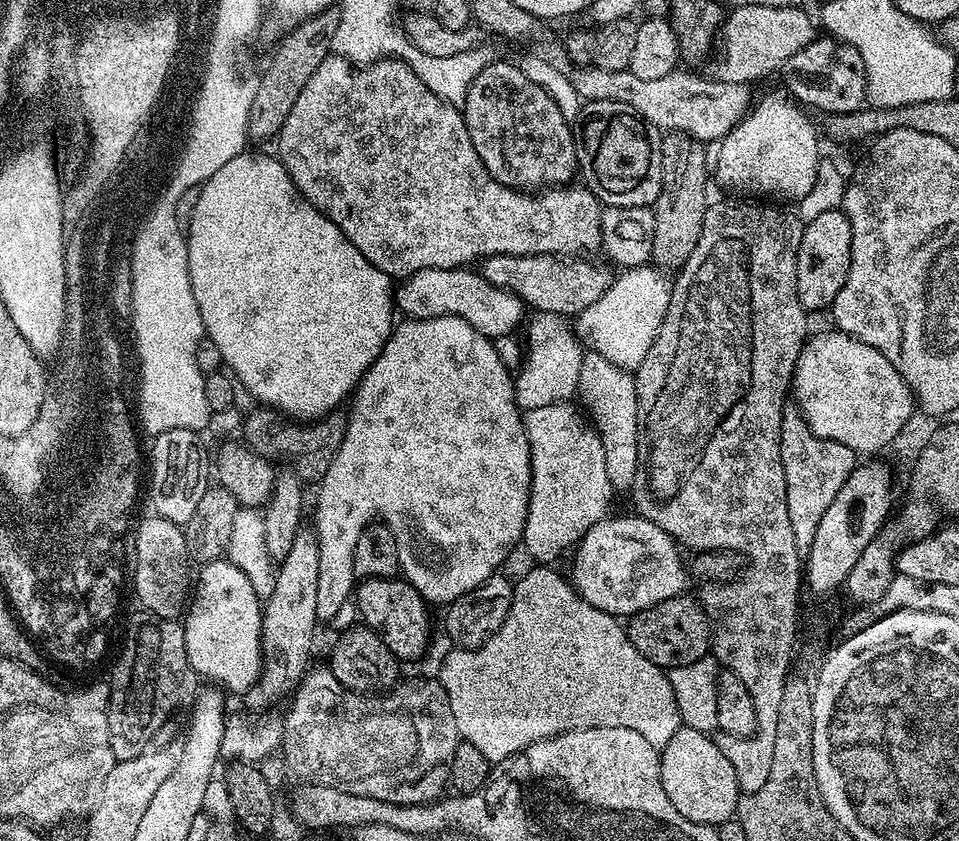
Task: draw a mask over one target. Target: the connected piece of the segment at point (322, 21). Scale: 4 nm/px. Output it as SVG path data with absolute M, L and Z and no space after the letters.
M339 7L327 8L317 16L299 21L296 28L280 44L272 65L259 77L257 93L253 105L250 106L248 137L249 141L272 140L279 137L282 126L290 114L290 106L298 102L298 94L302 94L302 86L310 82L310 74L322 66L322 62L330 54L328 40L335 41L340 35Z

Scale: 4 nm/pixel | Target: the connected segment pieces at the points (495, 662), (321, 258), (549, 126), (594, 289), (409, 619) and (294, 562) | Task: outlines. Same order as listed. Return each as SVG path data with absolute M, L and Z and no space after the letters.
M532 568L519 581L515 581L512 590L512 605L502 622L502 626L491 638L485 642L481 648L456 648L444 660L444 665L440 668L438 679L440 685L446 690L446 698L450 702L450 714L454 714L454 726L457 737L463 743L475 746L486 759L489 765L502 762L530 746L534 742L542 742L551 736L559 736L561 732L572 732L572 724L590 724L593 728L598 726L626 726L626 730L635 730L637 734L642 734L650 746L658 750L663 750L666 742L674 738L674 734L682 725L694 730L702 730L709 734L717 731L718 722L718 678L722 668L715 656L709 654L703 656L698 662L690 666L678 666L667 672L656 664L650 663L630 642L627 631L622 627L621 621L617 617L606 614L590 602L586 602L576 589L572 587L567 579L564 580L552 568Z
M256 152L253 156L249 154L241 154L226 162L226 166L222 166L216 174L201 184L198 188L198 206L194 206L194 214L190 218L190 222L186 225L186 239L188 241L188 269L190 270L190 286L194 290L194 302L198 302L198 314L202 314L202 322L204 323L205 337L214 342L214 346L218 346L218 350L224 359L224 368L238 381L239 387L244 388L250 395L256 399L263 407L273 408L274 411L282 413L283 416L289 417L297 422L311 422L319 420L321 416L326 416L330 412L335 412L341 407L340 403L347 401L349 397L355 393L356 387L360 384L360 380L370 370L372 363L378 358L378 354L382 350L382 346L386 346L386 342L392 337L394 327L394 319L392 320L392 312L394 313L394 280L382 270L378 270L378 266L374 266L363 256L363 254L353 246L350 238L346 238L346 234L342 234L342 230L338 230L338 226L334 226L334 222L330 222L330 218L326 218L326 214L319 212L309 200L302 195L294 186L294 182L290 178L290 174L282 166L282 162L275 155L263 156L262 153Z
M497 59L495 62L486 65L478 74L478 78L474 78L462 105L466 130L470 130L470 142L474 142L474 150L478 150L478 158L482 158L486 170L490 170L490 174L499 184L505 184L506 187L513 190L543 190L549 186L567 185L571 181L568 179L572 175L575 177L578 172L576 163L578 140L574 135L573 125L566 118L562 118L562 110L558 110L558 102L554 102L554 98L550 98L550 94L546 94L546 90L542 90L542 86L535 85L534 82L530 82L530 78L526 78L526 74L522 74L519 63L507 64L506 61L499 60Z
M486 256L479 265L478 271L486 282L512 292L523 300L529 309L537 308L537 313L555 318L575 318L579 312L586 310L586 306L594 306L594 302L598 302L598 298L606 294L614 279L613 269L607 263L591 264L588 260L591 259L559 256Z
M403 578L361 579L354 588L354 604L360 611L363 627L370 629L386 642L386 646L396 655L397 661L416 660L428 648L432 636L432 620L428 617L430 605L414 586Z
M302 528L294 538L288 556L279 563L269 591L271 594L262 606L262 653L265 658L262 672L255 685L244 694L250 707L260 708L256 710L269 709L266 707L278 701L285 693L286 696L309 669L316 627L320 622L315 605L319 557L315 531Z

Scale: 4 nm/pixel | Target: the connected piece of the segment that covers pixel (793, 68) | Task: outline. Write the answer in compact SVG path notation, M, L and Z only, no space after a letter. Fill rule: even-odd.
M828 34L811 40L802 50L798 50L798 54L794 54L794 58L787 60L782 69L783 76L783 87L801 105L809 109L817 108L823 114L857 112L865 107L868 99L866 66L862 62L862 54L858 54L858 50L854 50L854 46L845 40L837 40Z

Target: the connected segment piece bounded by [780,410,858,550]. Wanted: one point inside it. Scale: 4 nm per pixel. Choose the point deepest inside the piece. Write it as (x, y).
(815, 468)

